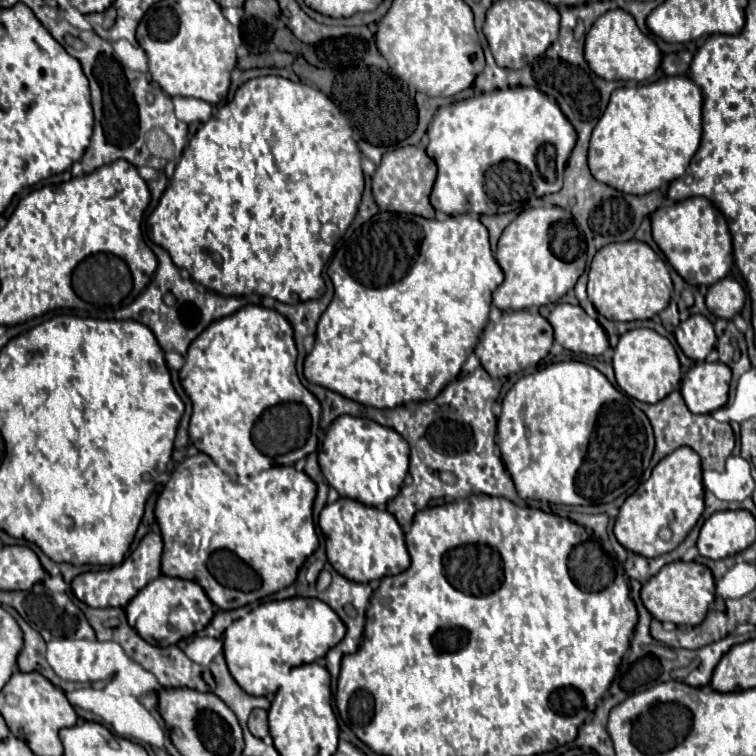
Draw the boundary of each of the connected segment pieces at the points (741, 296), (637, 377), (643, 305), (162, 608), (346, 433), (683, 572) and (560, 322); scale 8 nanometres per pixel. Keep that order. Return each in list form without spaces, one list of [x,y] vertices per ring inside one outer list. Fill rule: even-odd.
[[[722,278],[716,284],[712,284],[706,292],[706,306],[708,310],[724,320],[730,320],[734,314],[738,314],[744,306],[746,294],[742,286],[734,278]]]
[[[634,328],[620,336],[618,346],[614,348],[614,372],[618,386],[632,398],[640,402],[658,402],[668,396],[680,384],[680,362],[674,346],[654,330]]]
[[[640,240],[616,242],[600,248],[588,272],[588,298],[608,320],[644,320],[664,310],[672,296],[672,278],[666,262]]]
[[[158,576],[146,584],[126,606],[128,624],[152,646],[166,648],[182,638],[188,638],[206,628],[214,616],[214,604],[208,600],[206,592],[192,580],[180,580],[172,576]]]
[[[350,414],[338,416],[332,422],[322,442],[322,450],[318,452],[326,482],[336,488],[340,496],[358,500],[366,506],[382,506],[400,492],[408,474],[408,460],[410,446],[394,428]]]
[[[684,560],[666,564],[656,576],[652,576],[642,586],[642,602],[654,618],[658,618],[660,622],[674,622],[684,626],[700,624],[710,604],[714,602],[714,596],[716,596],[716,588],[710,568],[698,562],[684,562]]]
[[[556,304],[548,316],[548,322],[554,328],[556,342],[566,350],[598,356],[610,347],[600,322],[590,318],[582,306]]]

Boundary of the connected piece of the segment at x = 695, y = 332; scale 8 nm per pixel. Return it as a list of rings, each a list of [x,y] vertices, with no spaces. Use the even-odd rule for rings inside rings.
[[[692,314],[676,328],[676,342],[690,360],[706,360],[716,344],[712,322],[702,314]]]

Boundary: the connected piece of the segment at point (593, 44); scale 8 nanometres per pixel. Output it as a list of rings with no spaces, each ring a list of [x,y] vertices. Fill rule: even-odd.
[[[610,10],[602,14],[586,34],[584,56],[590,68],[604,80],[638,80],[644,82],[658,70],[662,52],[646,34],[640,32],[634,18],[626,10]]]

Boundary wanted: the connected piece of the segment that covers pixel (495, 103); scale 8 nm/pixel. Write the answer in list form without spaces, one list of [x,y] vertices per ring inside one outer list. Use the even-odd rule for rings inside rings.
[[[518,86],[518,88],[506,88],[506,90],[492,90],[492,92],[488,92],[488,94],[480,94],[480,96],[474,96],[474,98],[468,98],[468,100],[462,100],[462,102],[454,102],[454,104],[450,104],[450,106],[446,106],[446,108],[438,108],[438,112],[436,112],[436,114],[434,114],[434,120],[432,120],[432,124],[430,124],[430,126],[428,126],[428,138],[430,138],[430,142],[428,142],[428,148],[426,148],[426,152],[428,152],[428,156],[430,156],[430,158],[432,158],[432,160],[434,160],[434,162],[436,162],[436,166],[438,166],[438,176],[436,176],[436,182],[434,182],[434,190],[432,190],[432,196],[430,196],[430,202],[432,202],[432,206],[434,206],[434,208],[436,208],[436,210],[442,210],[442,212],[446,212],[446,214],[464,214],[464,212],[476,212],[476,214],[502,214],[502,212],[520,212],[520,210],[524,210],[524,208],[526,208],[526,206],[528,206],[528,202],[530,202],[530,200],[532,200],[532,198],[540,198],[540,196],[544,196],[544,194],[550,194],[550,192],[558,192],[558,190],[560,190],[560,188],[562,188],[562,186],[560,186],[560,182],[558,182],[558,180],[560,180],[560,178],[562,178],[562,172],[564,172],[564,166],[566,166],[566,160],[568,160],[568,156],[570,156],[570,150],[572,150],[572,148],[574,148],[574,142],[576,142],[576,130],[574,130],[574,128],[572,128],[572,124],[570,124],[570,122],[568,122],[568,120],[566,120],[566,116],[564,116],[564,112],[562,112],[562,110],[560,110],[560,106],[558,106],[558,104],[556,104],[556,102],[554,102],[554,100],[550,100],[550,98],[548,98],[548,96],[546,96],[546,94],[544,94],[544,92],[540,92],[540,90],[538,90],[538,88],[524,88],[524,86]],[[544,142],[550,142],[550,144],[554,144],[554,146],[556,146],[556,164],[558,164],[558,174],[556,174],[556,178],[558,178],[558,180],[556,180],[556,182],[548,182],[548,180],[544,180],[544,178],[542,178],[542,176],[540,176],[540,172],[538,172],[538,166],[536,166],[536,152],[538,152],[538,148],[540,148],[540,146],[542,146],[542,144],[544,144]]]

